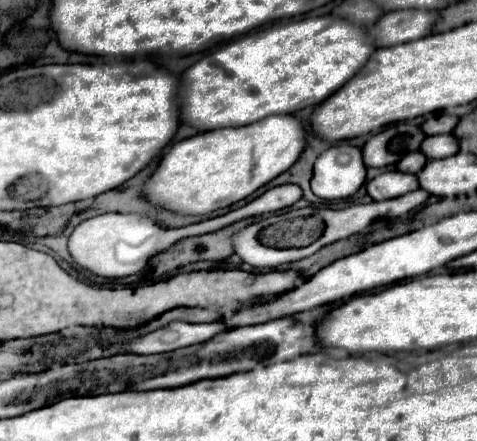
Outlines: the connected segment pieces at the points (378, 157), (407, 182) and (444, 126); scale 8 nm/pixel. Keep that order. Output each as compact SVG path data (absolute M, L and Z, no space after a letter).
M388 128L380 134L370 136L370 140L364 144L362 154L364 154L364 164L368 168L384 168L384 166L394 166L400 158L400 154L394 154L388 150L390 140L396 136L396 128Z
M388 170L366 184L366 192L372 200L390 200L412 190L418 190L418 178L414 174L402 174L398 170Z
M440 114L440 116L430 116L424 120L422 124L422 132L426 136L434 136L434 134L448 134L454 130L454 126L458 124L456 116L450 114Z

